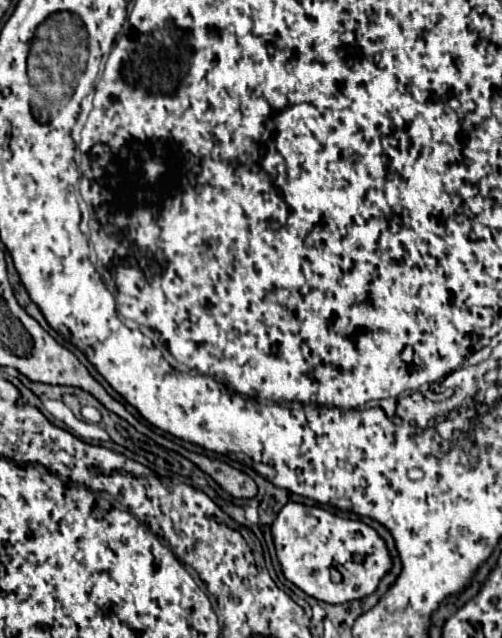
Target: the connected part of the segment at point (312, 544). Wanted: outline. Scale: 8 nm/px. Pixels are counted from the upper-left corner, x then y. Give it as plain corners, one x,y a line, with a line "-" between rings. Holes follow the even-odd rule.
288,502
272,522
272,536
286,580
320,602
346,604
362,600
376,592
380,580
392,570
392,556
374,528
362,520
334,516
318,506
-
312,570
318,570
318,576

